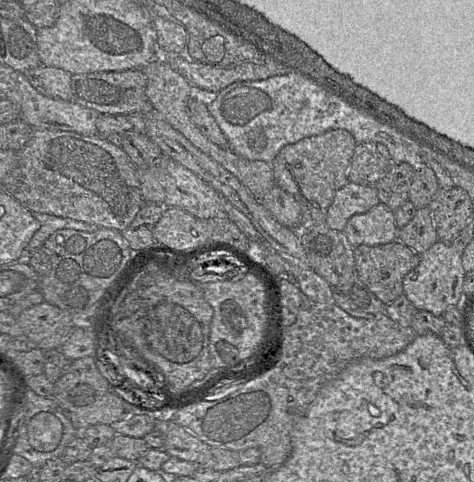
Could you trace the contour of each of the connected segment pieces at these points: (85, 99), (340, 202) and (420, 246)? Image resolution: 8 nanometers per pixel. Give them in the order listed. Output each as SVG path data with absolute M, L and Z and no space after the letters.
M143 69L74 74L71 78L72 101L102 115L143 114L152 110L145 94L146 85L147 76Z
M347 182L336 191L324 223L332 230L343 231L352 216L367 212L378 203L375 186Z
M427 207L416 209L413 219L404 227L398 228L397 240L419 255L426 252L438 241L434 223Z

